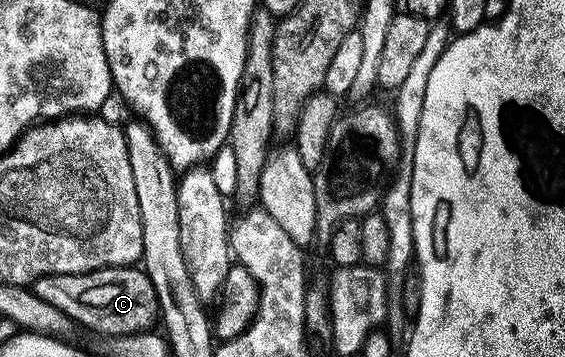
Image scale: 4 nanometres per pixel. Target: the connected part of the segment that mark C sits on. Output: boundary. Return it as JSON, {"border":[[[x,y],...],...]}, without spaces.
{"border":[[[115,266],[113,270],[99,270],[82,276],[46,276],[33,282],[30,290],[39,300],[45,301],[51,307],[65,313],[77,327],[85,326],[96,334],[101,334],[104,340],[118,337],[128,337],[131,334],[142,334],[153,329],[155,322],[161,317],[160,301],[156,295],[154,284],[140,268],[125,268]]]}

